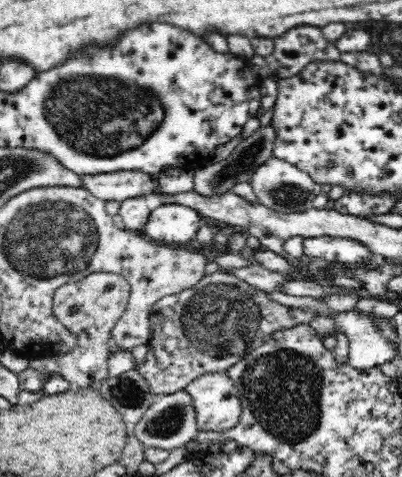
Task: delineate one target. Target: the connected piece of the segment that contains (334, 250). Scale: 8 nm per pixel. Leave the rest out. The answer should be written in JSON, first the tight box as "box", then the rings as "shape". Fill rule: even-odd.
{"box":[303,235,374,265],"shape":[[[324,235],[305,238],[303,247],[306,256],[323,258],[328,262],[363,265],[369,263],[374,256],[361,240],[341,236]]]}

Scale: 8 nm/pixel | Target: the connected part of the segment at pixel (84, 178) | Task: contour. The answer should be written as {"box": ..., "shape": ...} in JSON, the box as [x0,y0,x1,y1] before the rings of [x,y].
{"box":[80,171,157,202],"shape":[[[118,171],[108,174],[80,175],[82,188],[96,198],[122,202],[127,198],[142,197],[156,188],[157,177],[138,171]]]}

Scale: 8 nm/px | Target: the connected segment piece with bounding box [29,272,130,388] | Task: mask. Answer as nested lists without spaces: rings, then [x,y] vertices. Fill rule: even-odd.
[[[95,272],[77,281],[71,279],[64,286],[57,288],[53,296],[54,315],[68,331],[78,337],[78,346],[63,355],[41,355],[29,359],[29,368],[45,376],[58,374],[77,388],[90,388],[92,383],[108,379],[110,331],[126,309],[129,294],[130,287],[123,275],[109,272]]]

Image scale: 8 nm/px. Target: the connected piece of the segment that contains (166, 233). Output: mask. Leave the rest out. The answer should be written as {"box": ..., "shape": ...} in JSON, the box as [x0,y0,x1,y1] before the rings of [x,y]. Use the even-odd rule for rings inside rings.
{"box":[144,204,201,246],"shape":[[[165,204],[154,209],[144,228],[155,242],[178,246],[196,237],[201,227],[196,209],[181,204]]]}

